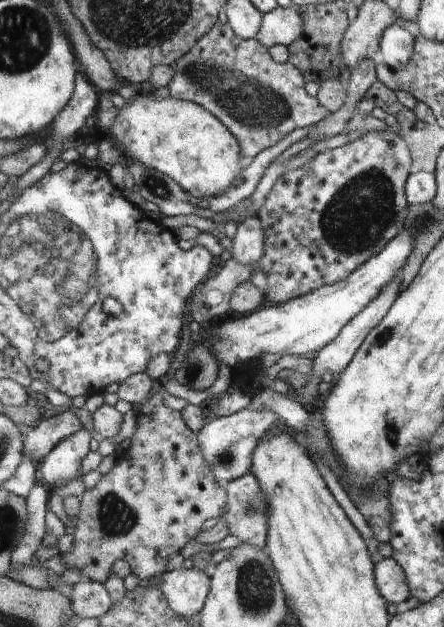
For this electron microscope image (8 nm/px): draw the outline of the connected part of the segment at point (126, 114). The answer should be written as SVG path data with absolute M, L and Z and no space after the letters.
M150 94L140 95L134 102L129 102L126 109L121 109L119 111L115 124L108 134L110 134L113 139L117 140L124 149L124 152L128 153L132 158L144 161L144 164L147 164L150 168L157 168L164 174L170 175L173 178L173 181L177 182L177 185L180 185L181 189L184 189L195 201L202 199L207 200L207 197L211 196L216 196L217 198L220 194L223 195L227 187L233 183L233 179L237 179L237 177L239 177L239 173L241 173L241 169L243 169L244 166L243 162L240 161L243 157L240 142L237 141L237 138L233 135L232 130L221 123L220 118L216 118L212 113L209 113L204 106L197 105L195 102L187 100L177 100L171 96L165 98L164 100L157 100Z

